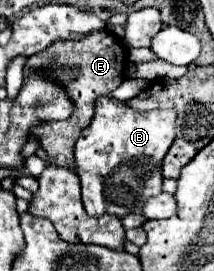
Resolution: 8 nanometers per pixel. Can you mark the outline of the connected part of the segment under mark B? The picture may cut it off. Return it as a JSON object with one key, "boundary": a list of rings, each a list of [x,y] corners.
{"boundary":[[[100,97],[96,105],[96,113],[92,123],[82,131],[80,139],[76,141],[74,157],[76,157],[76,171],[82,183],[82,203],[88,215],[100,217],[102,213],[110,213],[116,217],[124,217],[128,213],[142,211],[142,205],[148,197],[158,195],[162,191],[162,157],[166,155],[166,149],[170,149],[174,141],[174,121],[176,115],[172,109],[160,109],[160,111],[146,111],[138,113],[134,109],[126,109],[122,101],[114,101],[108,97]]]}

